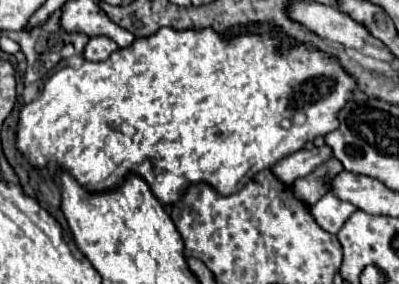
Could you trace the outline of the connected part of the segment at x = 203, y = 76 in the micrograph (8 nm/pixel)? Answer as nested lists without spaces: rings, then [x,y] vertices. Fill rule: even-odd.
[[[255,22],[255,24],[251,24],[249,32],[241,32],[237,36],[219,34],[213,28],[189,28],[189,30],[159,28],[155,34],[145,36],[145,38],[135,38],[131,46],[115,50],[103,62],[83,62],[79,68],[65,66],[45,82],[43,92],[37,100],[23,106],[21,118],[19,118],[19,130],[17,130],[17,148],[37,168],[47,168],[51,162],[53,166],[61,166],[61,168],[69,170],[71,176],[91,192],[111,190],[111,188],[119,186],[127,174],[141,176],[163,204],[177,202],[185,194],[187,186],[197,184],[197,182],[207,182],[219,194],[225,194],[225,196],[239,192],[247,184],[247,180],[251,180],[257,172],[261,172],[261,168],[271,168],[273,164],[277,164],[277,160],[301,150],[305,146],[305,142],[333,132],[339,126],[339,120],[337,120],[339,110],[351,100],[353,90],[357,86],[355,78],[349,72],[345,72],[345,68],[339,64],[337,58],[329,58],[325,52],[309,48],[305,44],[295,44],[295,40],[289,36],[285,36],[285,40],[281,40],[279,32],[281,32],[281,28],[275,24],[269,24],[269,22]],[[297,108],[305,110],[307,122],[303,126],[283,128],[281,120],[291,118]]]

